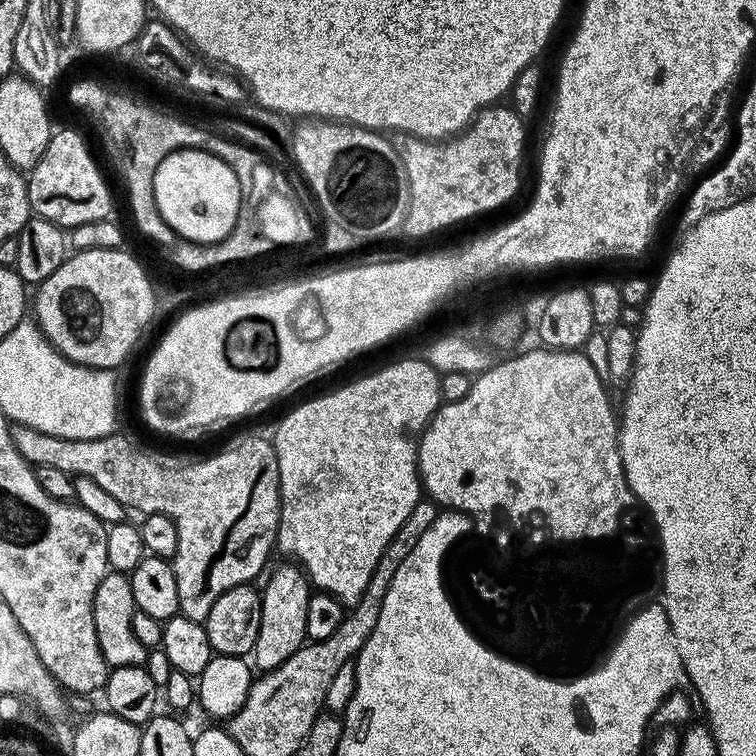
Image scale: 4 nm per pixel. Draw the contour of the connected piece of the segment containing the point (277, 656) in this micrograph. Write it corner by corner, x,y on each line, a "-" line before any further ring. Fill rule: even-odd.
284,562
281,568
274,569
268,585
263,585
262,626
258,626
258,642
251,653
255,667
261,673
270,672
282,666
292,654
306,644
308,635
306,606
309,595
310,585
303,568
292,562

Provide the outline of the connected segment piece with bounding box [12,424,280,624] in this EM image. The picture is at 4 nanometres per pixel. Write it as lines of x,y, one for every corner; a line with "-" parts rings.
18,424
12,428
12,444
22,458
33,468
50,466
62,470
73,478
85,476
90,482
102,486
113,498
118,498
125,509
132,508
139,514
166,514
178,530
178,550
171,558
172,569
178,582
179,615
199,624
210,614
210,606
218,602
226,590
239,584
252,584
255,576
264,568
268,555
273,555
276,531
280,525
280,475
276,445
271,439
252,436
233,448
224,448
213,456
191,460
188,456
175,456
172,452
159,452
147,448
128,436
113,434
89,440
71,440
34,430
34,426

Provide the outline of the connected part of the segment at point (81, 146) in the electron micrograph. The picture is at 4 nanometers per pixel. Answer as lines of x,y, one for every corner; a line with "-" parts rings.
57,129
47,144
42,158
27,177
27,196
33,213
64,230
71,230
86,222
109,219
112,196
85,140
74,130

